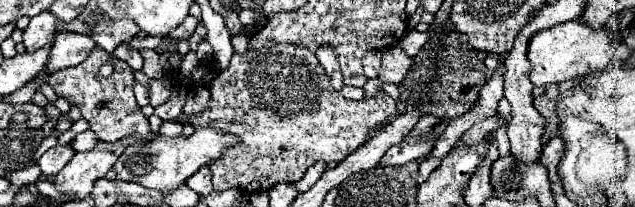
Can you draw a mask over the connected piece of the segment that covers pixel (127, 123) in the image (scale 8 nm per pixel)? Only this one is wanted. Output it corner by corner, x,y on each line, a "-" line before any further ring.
94,48
92,54
74,68
64,68
54,72
48,82
54,88
54,92
62,98
66,98
70,104
76,104
82,112
82,116
90,122
90,128
96,132
98,140
104,142
116,142
124,136
138,136
138,138
152,138
154,132
150,128
148,118
142,114
142,108
138,106
132,84
134,84
134,72
126,62
116,60
114,62
114,74
110,78
102,78
98,74
98,68
108,60
110,56
102,48

